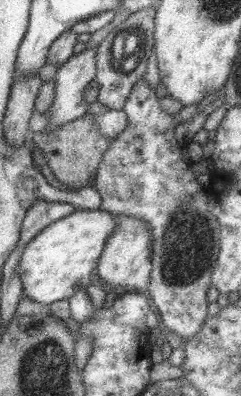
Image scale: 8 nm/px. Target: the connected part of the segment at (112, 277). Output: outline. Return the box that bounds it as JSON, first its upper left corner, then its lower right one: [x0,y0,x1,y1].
[97,216,152,293]

